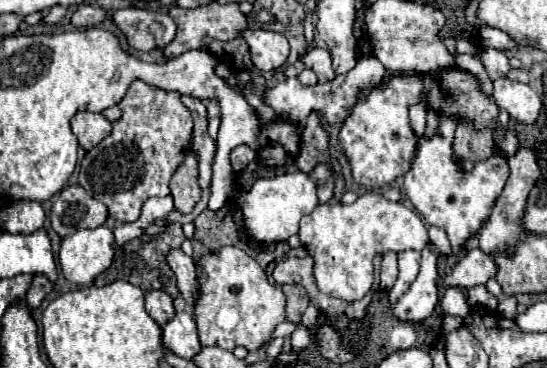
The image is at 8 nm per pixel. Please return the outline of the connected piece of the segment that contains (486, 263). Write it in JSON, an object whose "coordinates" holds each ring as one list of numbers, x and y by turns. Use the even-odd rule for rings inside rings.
{"coordinates":[[474,248,474,250,468,250,468,254,462,256,456,268,444,278,444,286,446,288,456,288,456,286,472,288,478,284,486,284,496,272,498,272,496,256,486,254,480,248]]}

